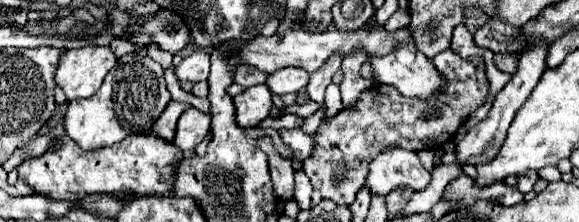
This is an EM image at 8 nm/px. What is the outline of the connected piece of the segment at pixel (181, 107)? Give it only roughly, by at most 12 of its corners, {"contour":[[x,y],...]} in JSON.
{"contour":[[174,102],[154,122],[152,132],[174,140],[176,122],[190,104]]}

